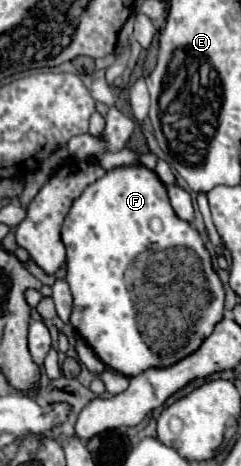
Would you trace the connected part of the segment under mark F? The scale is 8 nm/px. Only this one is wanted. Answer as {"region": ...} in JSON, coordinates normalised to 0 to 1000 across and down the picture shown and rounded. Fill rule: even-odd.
{"region":[[[589,352],[465,361],[373,395],[307,429],[257,481],[257,519],[274,528],[274,605],[307,635],[290,695],[448,790],[515,807],[564,807],[631,785],[705,785],[755,773],[921,687],[929,618],[880,579],[830,502],[722,459],[689,399],[639,365]],[[647,528],[664,528],[664,545],[639,545]]]}

